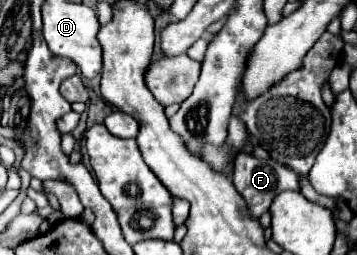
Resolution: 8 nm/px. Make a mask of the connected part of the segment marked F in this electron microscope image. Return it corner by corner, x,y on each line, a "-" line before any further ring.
239,151
235,155
233,185
243,195
243,199
247,201
247,207
249,207
251,215
259,217
261,213
265,213
271,207
273,199
281,191
301,191
301,175
295,173
293,169
289,169
289,167
273,161
273,159
257,159
257,157
251,157
249,153

